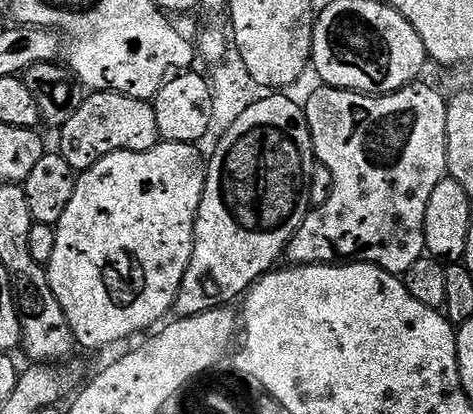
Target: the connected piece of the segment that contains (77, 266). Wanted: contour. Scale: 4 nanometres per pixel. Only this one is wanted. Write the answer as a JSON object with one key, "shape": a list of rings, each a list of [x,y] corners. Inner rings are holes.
{"shape":[[[162,141],[143,152],[120,150],[108,154],[90,170],[77,174],[71,204],[67,204],[67,212],[55,227],[55,252],[51,252],[47,273],[51,292],[55,292],[55,300],[67,316],[78,347],[91,352],[109,338],[121,338],[121,334],[153,322],[169,306],[169,298],[177,290],[177,278],[181,278],[181,270],[187,270],[185,258],[193,255],[197,213],[207,189],[205,166],[197,149],[188,142]]]}

